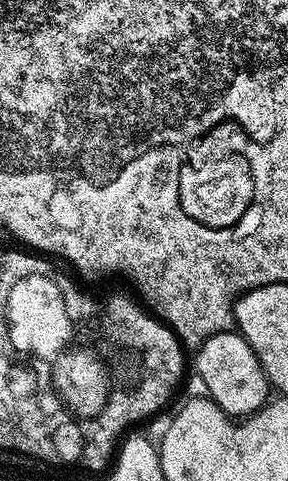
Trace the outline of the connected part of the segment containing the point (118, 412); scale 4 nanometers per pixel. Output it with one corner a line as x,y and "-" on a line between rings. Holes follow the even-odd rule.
156,319
154,323
133,323
129,331
132,335
141,335
141,343
149,343
149,347
145,347
144,352
145,383
141,383
141,387
138,391
133,391
133,395
121,395
121,399
117,399
117,407
110,405
109,415
101,419
101,423
103,418
105,419
105,431
116,433
118,436
133,429
128,427
151,418
168,401
169,394
176,389
177,382
185,371
184,365
181,364
183,347
173,347
173,342
178,339
177,334
166,323
161,322
160,319
-
153,351
157,351
157,355
153,355

